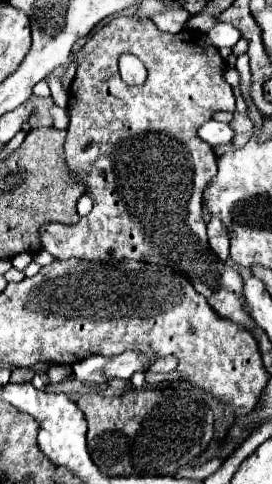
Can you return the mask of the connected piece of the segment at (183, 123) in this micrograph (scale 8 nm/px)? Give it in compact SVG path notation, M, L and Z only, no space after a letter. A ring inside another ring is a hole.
M116 17L112 19L110 23L106 23L98 33L94 33L88 43L74 55L76 61L78 61L78 71L76 71L76 77L74 77L74 83L70 87L70 101L68 101L68 115L70 115L70 125L68 125L68 137L66 137L66 143L64 143L64 151L66 151L66 163L70 165L70 171L76 173L78 177L84 179L86 183L86 193L94 199L94 209L82 217L76 225L62 225L62 223L48 223L40 229L40 235L42 235L42 245L44 249L54 255L56 259L86 259L86 261L108 261L108 259L140 259L144 263L156 263L156 265L166 265L178 273L182 273L192 285L194 289L206 297L208 305L222 317L238 323L240 327L244 329L252 329L256 327L254 321L248 317L246 309L244 309L244 303L242 303L242 277L236 269L228 267L226 263L222 263L218 259L218 255L210 249L208 245L208 239L206 239L206 223L202 219L202 191L204 187L208 185L208 181L216 175L216 155L212 153L212 147L206 145L198 135L198 127L202 125L202 121L208 121L212 119L212 113L216 111L222 111L222 109L236 109L236 103L234 103L234 93L232 93L232 87L224 81L224 75L222 75L222 69L226 67L226 63L222 61L222 57L218 55L218 49L214 47L204 47L202 43L202 33L198 31L190 31L190 29L182 29L178 35L170 35L170 33L164 33L160 29L156 29L156 25L146 19L146 21L138 21L134 17ZM122 53L132 53L136 55L138 59L142 59L144 67L148 69L148 77L142 85L136 85L136 87L130 87L122 81L120 73L118 73L118 57Z

